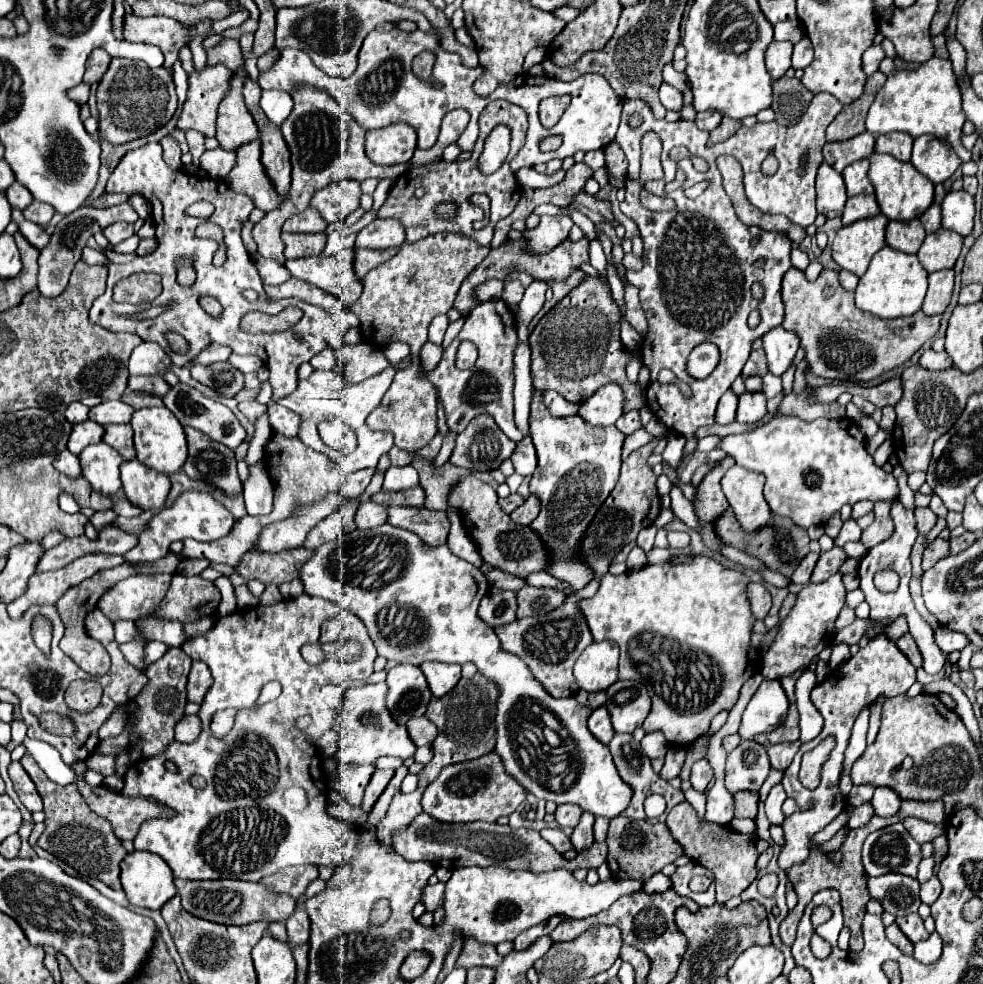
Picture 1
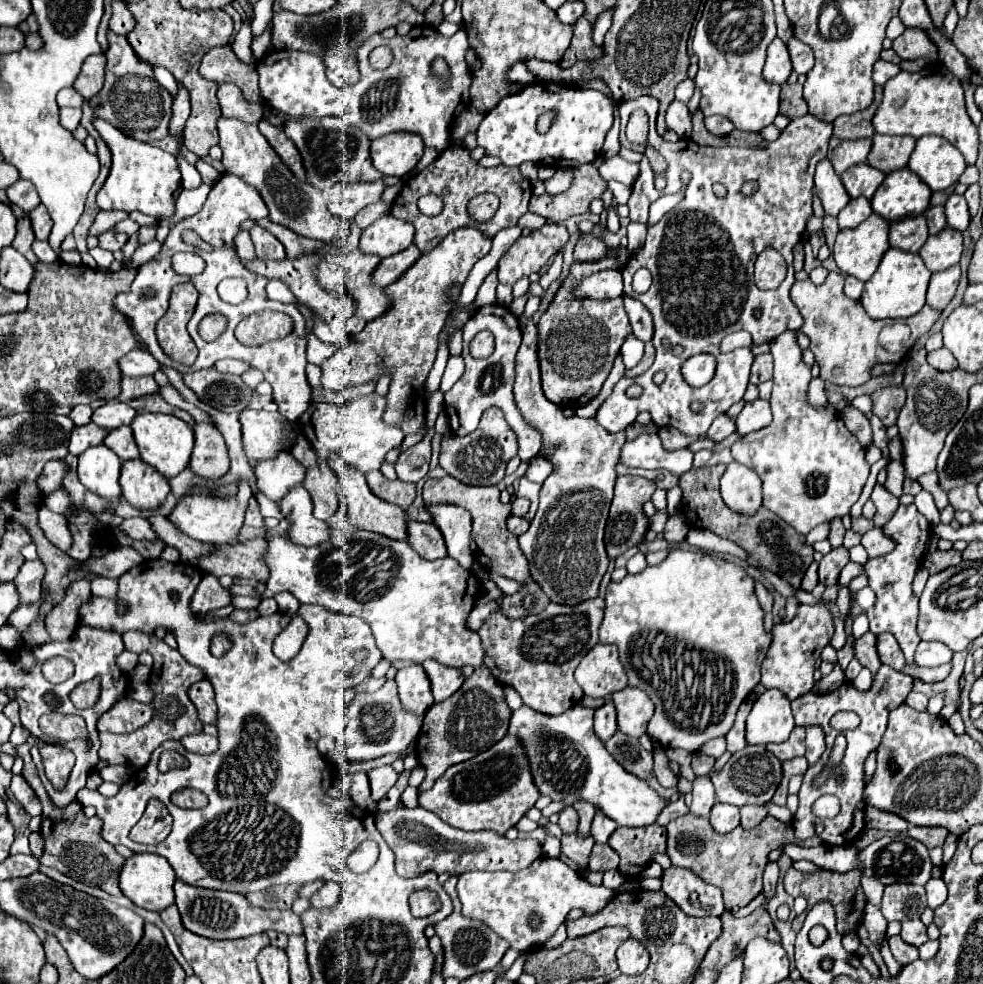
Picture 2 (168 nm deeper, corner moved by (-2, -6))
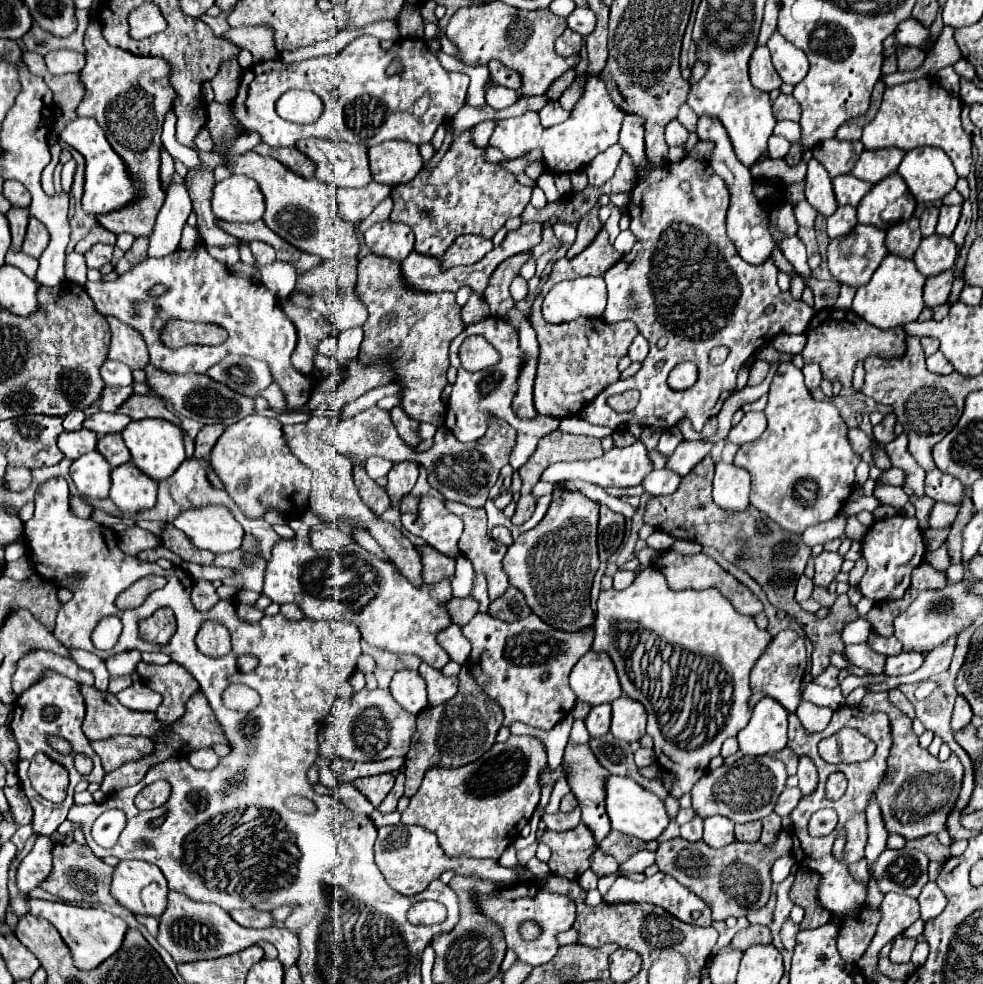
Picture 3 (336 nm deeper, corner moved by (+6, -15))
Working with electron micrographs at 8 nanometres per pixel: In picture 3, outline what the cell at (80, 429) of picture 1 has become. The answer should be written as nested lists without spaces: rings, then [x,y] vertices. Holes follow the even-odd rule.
[[[89,429],[73,431],[73,433],[61,433],[59,435],[59,449],[67,459],[79,459],[85,453],[95,451],[97,435]]]

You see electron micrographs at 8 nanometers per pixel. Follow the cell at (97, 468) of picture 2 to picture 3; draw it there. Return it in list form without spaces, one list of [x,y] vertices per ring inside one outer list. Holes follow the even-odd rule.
[[[91,451],[73,461],[71,479],[83,499],[105,499],[111,485],[111,465],[101,453]]]

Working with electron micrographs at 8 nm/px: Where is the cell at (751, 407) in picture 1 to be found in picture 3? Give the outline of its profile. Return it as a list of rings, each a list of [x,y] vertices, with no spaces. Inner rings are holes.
[[[749,411],[745,413],[745,417],[729,431],[727,439],[735,445],[743,445],[743,443],[751,443],[755,439],[761,437],[761,433],[765,431],[767,427],[767,419],[765,419],[765,413],[755,413],[755,411]]]

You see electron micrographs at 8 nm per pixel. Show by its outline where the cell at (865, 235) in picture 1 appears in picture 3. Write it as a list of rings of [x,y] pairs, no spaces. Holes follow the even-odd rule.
[[[857,225],[849,235],[841,237],[841,239],[839,237],[831,239],[831,243],[827,247],[827,261],[829,261],[831,275],[839,283],[845,283],[851,287],[867,285],[871,275],[875,273],[875,269],[879,267],[879,263],[887,255],[883,241],[885,241],[885,231],[881,231],[879,227],[865,227],[865,225]]]

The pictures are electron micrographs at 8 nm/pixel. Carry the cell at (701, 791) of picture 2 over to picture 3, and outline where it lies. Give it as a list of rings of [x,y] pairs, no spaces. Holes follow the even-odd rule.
[[[695,815],[689,823],[681,825],[681,837],[687,841],[699,841],[703,835],[703,817]]]

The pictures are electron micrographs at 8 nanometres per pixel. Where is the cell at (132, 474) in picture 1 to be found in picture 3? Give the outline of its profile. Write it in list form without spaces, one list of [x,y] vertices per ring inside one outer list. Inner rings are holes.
[[[125,463],[111,471],[109,499],[123,513],[135,515],[151,509],[157,503],[157,483],[133,463]]]

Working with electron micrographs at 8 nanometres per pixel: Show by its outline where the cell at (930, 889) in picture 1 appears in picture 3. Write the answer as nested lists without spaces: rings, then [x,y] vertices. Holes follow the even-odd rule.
[[[929,881],[929,883],[923,887],[923,891],[921,891],[921,895],[917,897],[917,901],[919,901],[919,905],[921,905],[921,919],[923,919],[923,921],[929,921],[929,919],[937,917],[937,915],[945,909],[945,905],[947,905],[947,899],[945,899],[943,891],[941,891],[941,889],[937,887],[937,883],[933,883],[933,881]]]

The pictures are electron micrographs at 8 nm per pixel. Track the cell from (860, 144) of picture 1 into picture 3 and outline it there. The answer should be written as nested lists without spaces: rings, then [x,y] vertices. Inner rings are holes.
[[[829,139],[813,149],[813,157],[829,171],[831,177],[837,177],[837,175],[851,173],[863,149],[865,147],[861,141]]]

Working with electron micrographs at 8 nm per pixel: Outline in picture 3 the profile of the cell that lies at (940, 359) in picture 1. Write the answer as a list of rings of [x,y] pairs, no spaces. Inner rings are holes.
[[[937,351],[931,357],[927,357],[927,369],[937,375],[949,375],[953,371],[953,365],[943,357],[941,351]]]

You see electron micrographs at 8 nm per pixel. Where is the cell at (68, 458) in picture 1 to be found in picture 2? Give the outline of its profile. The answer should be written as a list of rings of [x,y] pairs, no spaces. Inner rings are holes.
[[[51,460],[51,462],[45,464],[43,472],[41,472],[39,478],[37,478],[37,486],[41,486],[41,492],[43,492],[43,494],[51,494],[51,492],[59,490],[61,478],[63,478],[63,474],[65,474],[65,468],[67,468],[67,466],[65,466],[61,460]]]

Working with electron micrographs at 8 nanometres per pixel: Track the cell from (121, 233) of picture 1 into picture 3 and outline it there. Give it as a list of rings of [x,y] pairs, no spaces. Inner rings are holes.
[[[95,243],[87,253],[85,253],[85,259],[87,259],[87,267],[95,267],[95,269],[101,269],[105,263],[111,261],[111,255],[113,255],[113,245],[105,245],[105,243]]]

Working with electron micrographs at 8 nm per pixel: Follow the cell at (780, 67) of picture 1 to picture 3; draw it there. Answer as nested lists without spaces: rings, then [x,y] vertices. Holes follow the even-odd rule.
[[[757,47],[753,51],[753,59],[749,61],[749,75],[753,87],[761,91],[773,91],[781,87],[781,77],[777,75],[771,59],[769,59],[769,49],[767,47]]]

